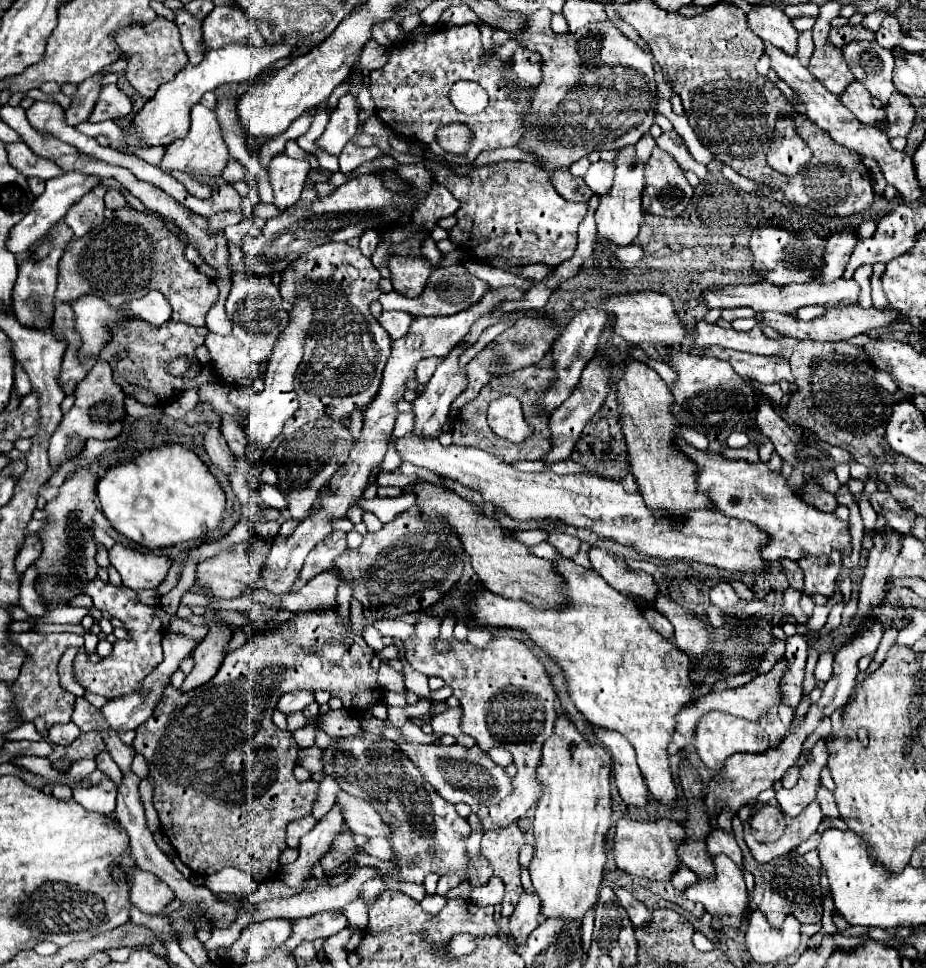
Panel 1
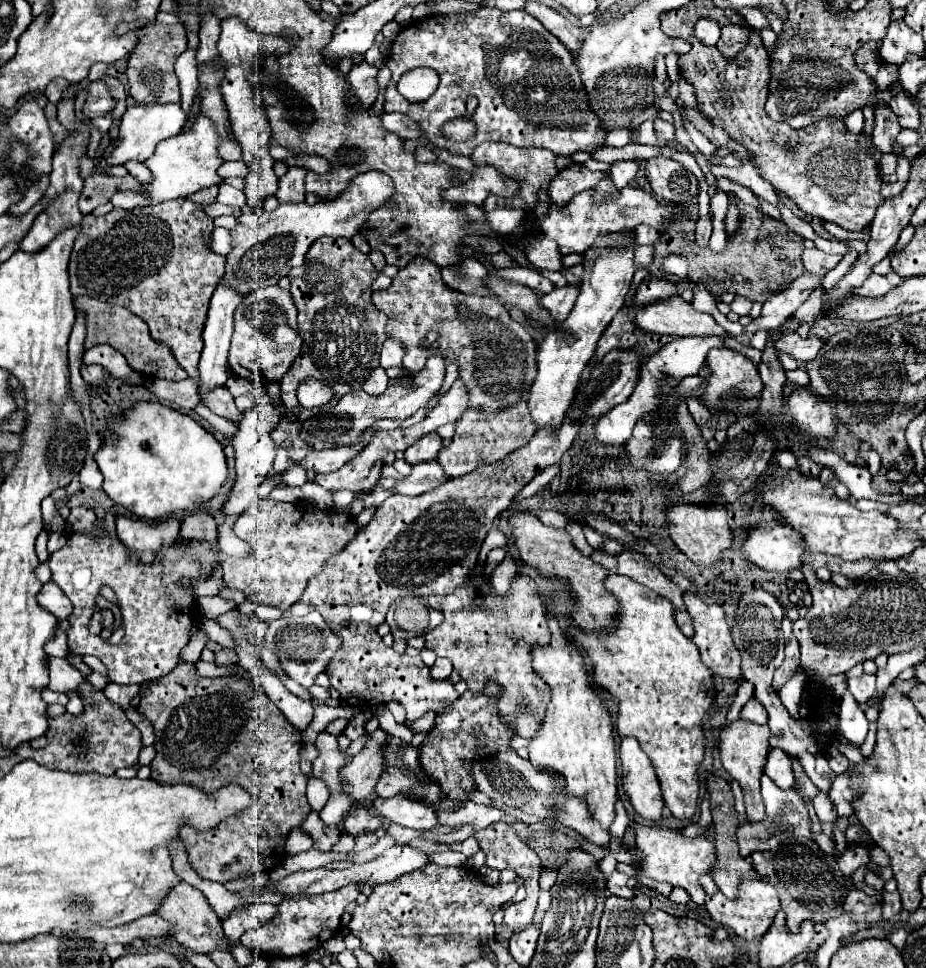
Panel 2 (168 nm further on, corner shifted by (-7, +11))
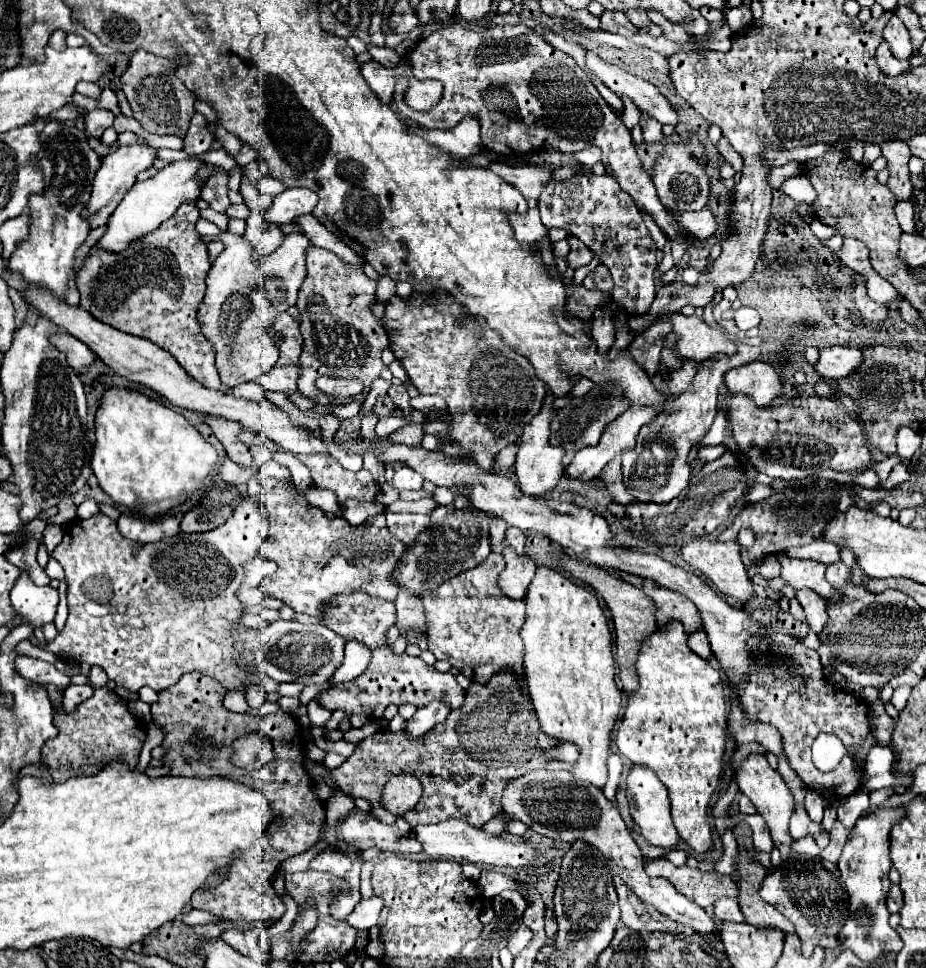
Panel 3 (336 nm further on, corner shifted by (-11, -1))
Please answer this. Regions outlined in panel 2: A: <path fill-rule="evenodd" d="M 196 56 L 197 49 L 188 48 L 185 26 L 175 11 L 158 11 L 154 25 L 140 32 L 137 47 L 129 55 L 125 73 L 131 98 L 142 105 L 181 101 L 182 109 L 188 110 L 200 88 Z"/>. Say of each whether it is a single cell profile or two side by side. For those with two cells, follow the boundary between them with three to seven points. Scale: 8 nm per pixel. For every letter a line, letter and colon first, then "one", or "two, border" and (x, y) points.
A: two, border (188, 48), (173, 63), (174, 75), (178, 80), (180, 100)

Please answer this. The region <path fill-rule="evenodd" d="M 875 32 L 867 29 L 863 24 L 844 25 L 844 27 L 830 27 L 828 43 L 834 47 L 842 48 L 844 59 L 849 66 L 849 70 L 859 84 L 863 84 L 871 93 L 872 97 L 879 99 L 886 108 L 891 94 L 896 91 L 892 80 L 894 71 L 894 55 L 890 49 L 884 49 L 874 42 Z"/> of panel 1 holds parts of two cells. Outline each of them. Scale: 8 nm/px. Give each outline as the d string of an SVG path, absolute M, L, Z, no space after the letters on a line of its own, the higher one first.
M863 24L844 25L844 27L830 27L828 43L834 47L843 48L852 41L865 40L874 42L875 32L867 29Z
M852 41L842 48L849 70L859 84L863 84L872 97L879 99L886 108L891 94L896 91L892 80L894 55L876 42Z

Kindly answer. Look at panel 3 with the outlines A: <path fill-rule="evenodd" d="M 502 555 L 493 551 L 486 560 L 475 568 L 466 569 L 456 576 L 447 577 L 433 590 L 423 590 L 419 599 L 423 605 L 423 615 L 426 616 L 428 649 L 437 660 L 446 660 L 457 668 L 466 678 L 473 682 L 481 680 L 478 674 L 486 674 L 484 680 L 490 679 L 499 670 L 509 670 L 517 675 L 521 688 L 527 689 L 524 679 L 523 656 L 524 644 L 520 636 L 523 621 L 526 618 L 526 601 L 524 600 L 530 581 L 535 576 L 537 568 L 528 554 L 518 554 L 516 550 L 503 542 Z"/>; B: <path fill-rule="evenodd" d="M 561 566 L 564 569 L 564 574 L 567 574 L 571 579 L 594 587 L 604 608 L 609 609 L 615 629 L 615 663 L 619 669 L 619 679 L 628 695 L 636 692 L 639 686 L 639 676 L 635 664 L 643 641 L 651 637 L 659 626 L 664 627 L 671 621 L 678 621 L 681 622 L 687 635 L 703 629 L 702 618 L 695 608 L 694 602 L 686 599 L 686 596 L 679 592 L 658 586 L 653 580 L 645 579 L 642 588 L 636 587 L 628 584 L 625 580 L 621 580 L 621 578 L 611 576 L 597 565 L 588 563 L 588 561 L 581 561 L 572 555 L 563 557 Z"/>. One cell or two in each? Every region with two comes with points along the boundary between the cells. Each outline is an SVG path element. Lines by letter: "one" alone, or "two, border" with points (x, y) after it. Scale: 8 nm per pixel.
A: two, border (502, 555), (504, 565), (496, 579), (498, 590), (508, 598), (514, 600), (523, 599)
B: two, border (642, 588), (656, 606), (655, 619), (659, 625)

